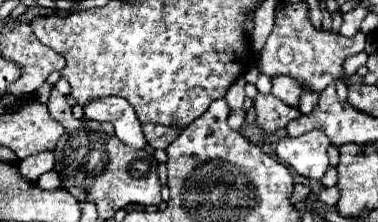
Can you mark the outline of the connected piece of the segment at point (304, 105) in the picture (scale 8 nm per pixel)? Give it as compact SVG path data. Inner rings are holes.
M303 91L301 101L299 101L299 111L301 113L311 113L319 103L319 95L311 95L311 91Z

